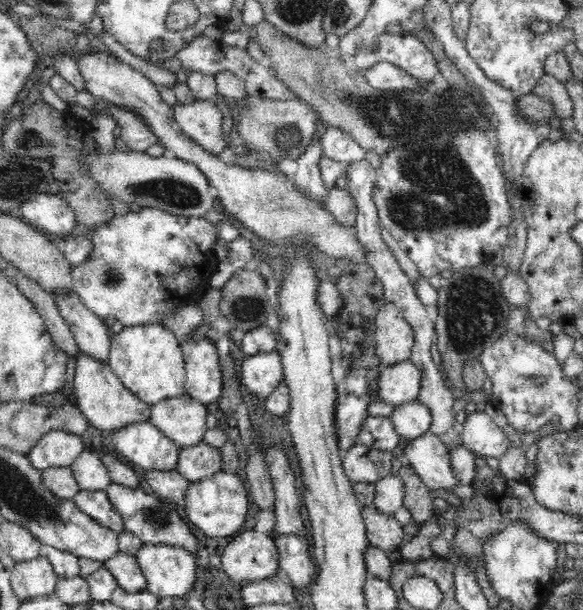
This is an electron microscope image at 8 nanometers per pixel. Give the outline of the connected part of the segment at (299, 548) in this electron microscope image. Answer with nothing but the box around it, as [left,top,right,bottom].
[274,534,316,588]

